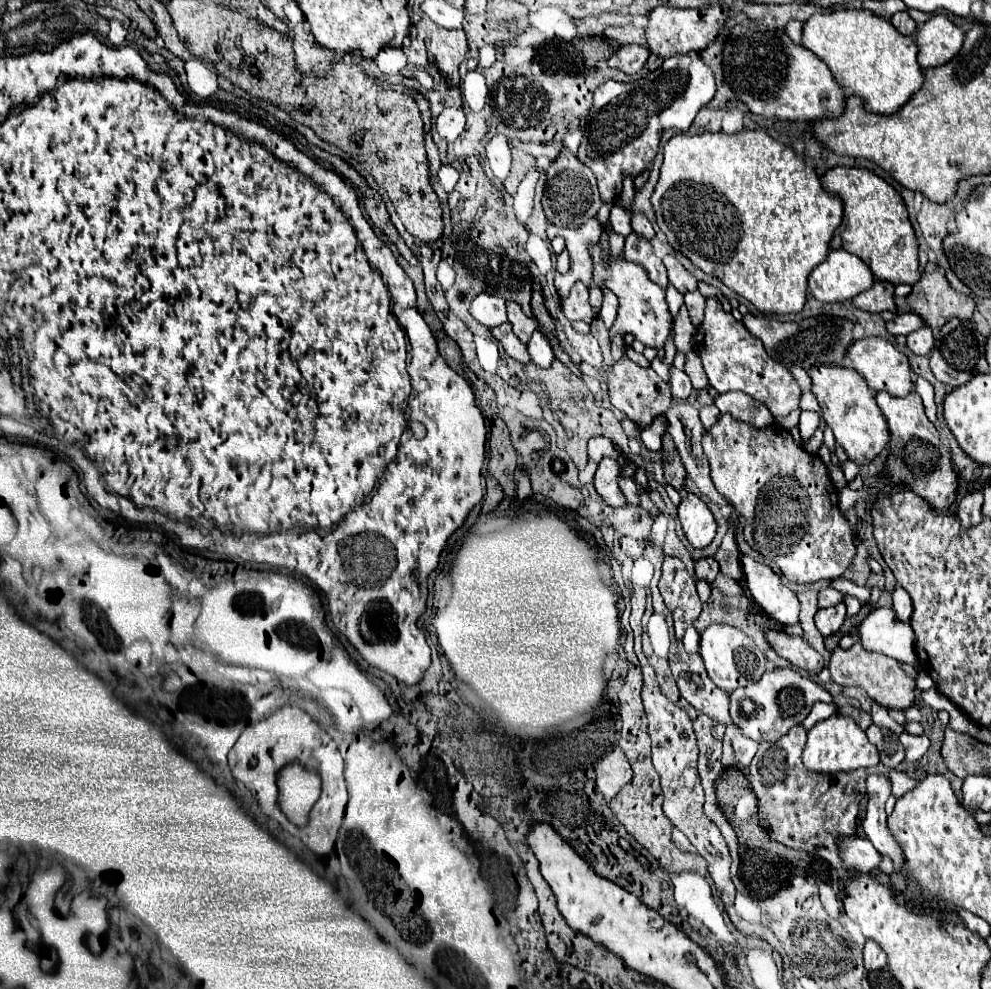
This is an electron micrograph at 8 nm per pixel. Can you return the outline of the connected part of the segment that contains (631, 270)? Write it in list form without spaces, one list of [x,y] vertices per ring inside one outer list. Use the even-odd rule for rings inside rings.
[[[596,245],[592,249],[592,257],[594,257],[594,285],[606,285],[608,289],[612,289],[618,299],[620,299],[620,309],[618,309],[618,317],[612,325],[610,337],[618,337],[618,335],[626,335],[632,333],[638,341],[642,341],[645,346],[655,348],[657,350],[664,347],[667,339],[670,336],[670,329],[672,329],[672,315],[668,311],[666,299],[664,299],[664,291],[654,285],[646,271],[636,265],[630,263],[626,259],[612,259],[610,257],[610,265],[604,267],[602,263],[602,255],[600,255],[600,247]]]

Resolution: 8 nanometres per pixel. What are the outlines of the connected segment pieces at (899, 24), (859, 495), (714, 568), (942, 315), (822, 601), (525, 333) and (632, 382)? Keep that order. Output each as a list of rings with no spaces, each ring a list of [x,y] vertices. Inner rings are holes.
[[[896,13],[890,17],[890,21],[902,35],[914,35],[916,31],[916,23],[910,19],[908,13]]]
[[[842,489],[840,493],[840,509],[842,511],[846,511],[846,509],[850,509],[850,507],[854,507],[854,503],[858,501],[858,499],[868,499],[870,497],[870,489],[862,489],[862,491],[852,491],[852,489]]]
[[[704,557],[704,559],[696,561],[696,581],[704,579],[706,583],[712,585],[712,581],[718,573],[720,573],[720,565],[714,557]]]
[[[938,265],[924,267],[920,281],[912,285],[906,301],[910,311],[920,315],[932,331],[942,329],[954,317],[970,319],[974,311],[974,299],[954,291]]]
[[[822,589],[820,593],[818,593],[818,607],[820,609],[824,609],[824,607],[830,607],[830,605],[836,605],[836,603],[840,603],[842,601],[842,593],[840,591],[836,591],[836,589]]]
[[[508,301],[508,303],[506,303],[506,307],[508,307],[508,321],[512,323],[512,329],[514,329],[516,337],[518,337],[522,343],[528,343],[530,335],[532,335],[532,333],[534,333],[534,329],[538,327],[538,323],[536,323],[534,319],[526,317],[526,315],[522,313],[522,309],[520,309],[520,305],[518,305],[518,303]]]
[[[620,359],[612,365],[612,371],[608,371],[608,389],[610,389],[610,403],[618,407],[640,431],[648,429],[660,413],[666,411],[666,407],[672,405],[672,395],[668,383],[664,383],[652,369],[644,369],[636,365],[630,359]]]

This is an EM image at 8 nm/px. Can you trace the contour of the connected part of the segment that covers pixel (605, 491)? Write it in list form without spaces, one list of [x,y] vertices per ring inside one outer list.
[[[602,459],[594,475],[594,489],[610,507],[624,507],[626,499],[618,487],[620,469],[614,459]]]

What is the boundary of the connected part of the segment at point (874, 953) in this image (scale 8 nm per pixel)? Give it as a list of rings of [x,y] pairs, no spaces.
[[[868,939],[864,947],[864,969],[870,973],[882,969],[884,965],[886,965],[886,953],[878,947],[878,943]]]

